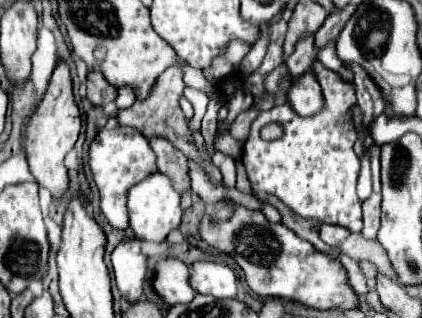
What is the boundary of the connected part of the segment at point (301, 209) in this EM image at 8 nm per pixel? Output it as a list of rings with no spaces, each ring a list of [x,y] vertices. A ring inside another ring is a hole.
[[[313,61],[311,73],[323,89],[325,105],[333,109],[323,109],[315,117],[301,117],[291,109],[289,101],[285,101],[279,107],[261,111],[251,125],[249,139],[243,145],[241,161],[255,191],[273,193],[301,217],[315,217],[323,223],[341,225],[349,231],[361,231],[361,201],[355,193],[361,161],[353,151],[353,143],[357,139],[353,121],[353,107],[357,105],[355,85],[343,81],[333,71],[327,71],[327,67],[319,61]],[[273,121],[283,123],[285,135],[275,141],[263,141],[259,129]]]

